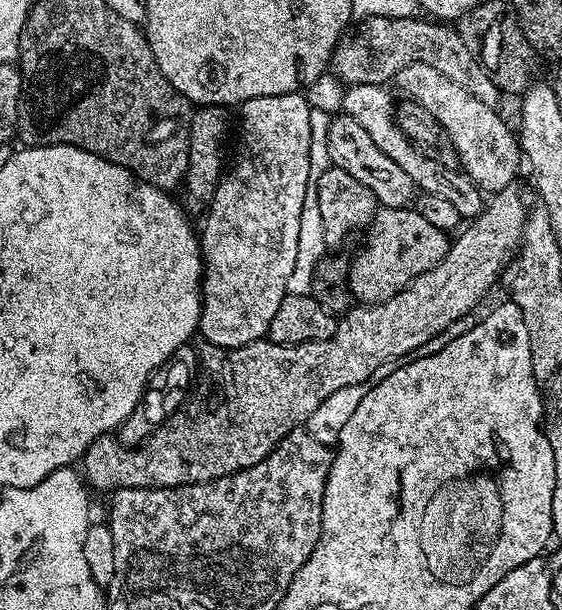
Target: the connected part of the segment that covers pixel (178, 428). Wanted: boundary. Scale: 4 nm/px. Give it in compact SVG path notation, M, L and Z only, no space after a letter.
M521 184L504 187L485 202L484 208L453 238L444 259L428 271L407 283L392 299L379 305L355 304L341 314L333 337L323 341L309 341L299 345L277 345L268 339L251 345L225 349L202 341L197 346L197 364L200 372L196 387L202 393L191 396L161 425L155 425L150 434L135 449L107 435L96 439L80 459L80 469L91 490L94 489L175 489L181 485L199 485L239 473L264 461L289 433L305 426L309 417L328 395L344 387L366 385L377 369L385 370L411 355L417 354L428 339L436 339L446 329L454 329L461 317L466 317L486 297L486 292L501 278L503 269L510 264L522 243L522 229L526 226L528 204L522 198Z

